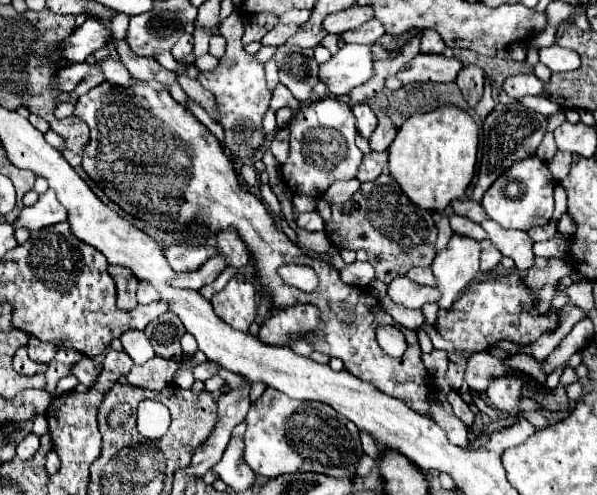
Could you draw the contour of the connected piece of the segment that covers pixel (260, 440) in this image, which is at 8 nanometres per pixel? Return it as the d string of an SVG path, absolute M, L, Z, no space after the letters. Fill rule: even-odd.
M266 388L250 406L246 424L244 462L264 478L288 472L318 472L332 478L354 478L356 464L364 456L360 432L346 416L340 416L328 404L292 400L274 388Z

